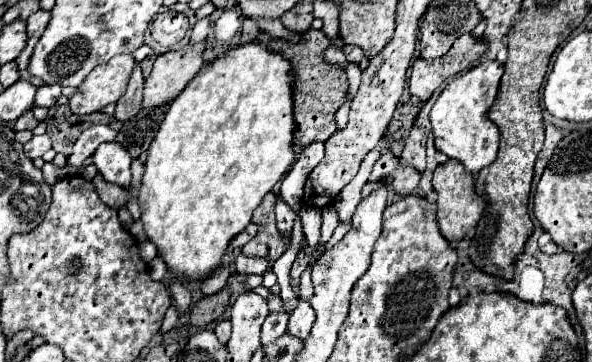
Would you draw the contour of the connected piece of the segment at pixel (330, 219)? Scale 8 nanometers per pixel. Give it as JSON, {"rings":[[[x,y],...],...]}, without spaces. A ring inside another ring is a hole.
{"rings":[[[333,206],[325,208],[325,210],[323,210],[323,228],[321,228],[323,242],[327,242],[327,240],[331,238],[333,230],[337,228],[337,224],[339,224],[339,218],[337,218],[337,212],[335,212],[335,208],[333,208]]]}

